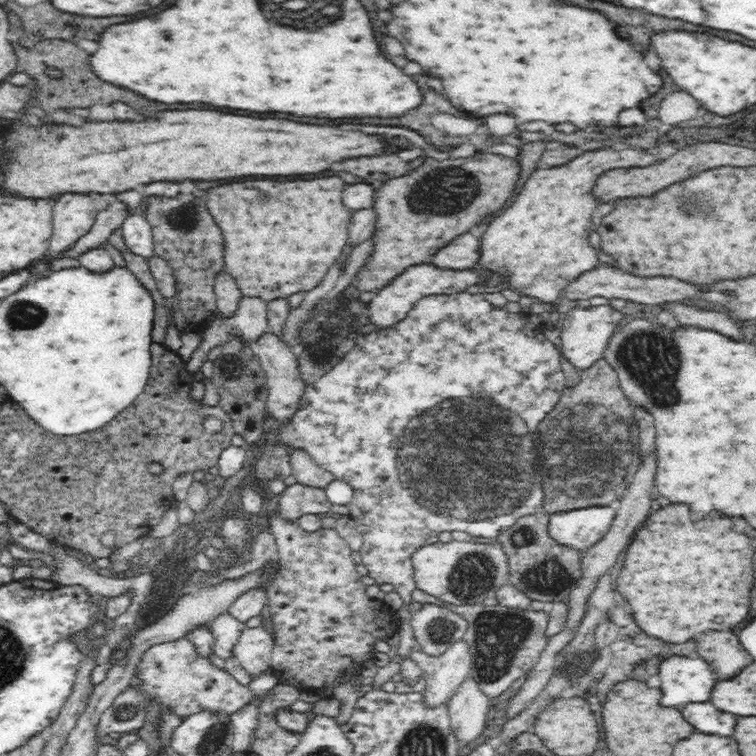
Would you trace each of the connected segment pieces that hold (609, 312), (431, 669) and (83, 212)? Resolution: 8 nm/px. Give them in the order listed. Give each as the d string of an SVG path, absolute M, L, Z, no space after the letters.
M606 304L590 306L589 308L574 308L563 314L558 324L562 342L562 353L579 369L585 369L603 358L606 348L614 332L618 330L624 320L624 314L618 309Z
M458 638L458 640L454 640L450 644L448 650L442 656L431 658L421 651L417 651L416 653L410 652L409 658L412 662L416 661L416 664L423 670L426 682L425 690L423 691L424 699L426 699L426 703L434 705L448 702L456 687L468 676L472 653L470 652L470 645L464 638Z
M78 194L60 196L54 204L48 252L62 255L70 251L82 236L88 234L96 217L96 206L89 196Z

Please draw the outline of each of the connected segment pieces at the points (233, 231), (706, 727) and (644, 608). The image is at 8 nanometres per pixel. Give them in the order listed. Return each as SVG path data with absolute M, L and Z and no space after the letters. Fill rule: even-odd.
M294 176L296 182L254 180L244 184L226 184L220 188L212 188L208 192L210 212L218 220L220 228L224 228L226 238L240 238L228 242L230 254L226 254L226 272L237 282L245 298L259 299L268 305L276 300L287 300L289 296L300 292L308 294L326 278L328 270L340 258L346 244L350 243L350 222L354 214L342 202L342 180L330 178L338 176L326 176L326 180L298 180L298 176ZM258 192L266 192L270 196L270 204L258 204Z
M710 702L690 704L690 708L682 708L686 720L696 726L700 734L716 734L716 736L732 736L736 728L736 718L716 710Z
M682 504L670 506L670 508L662 508L662 510L658 510L656 514L652 514L650 518L646 519L646 524L638 530L636 540L630 544L626 556L623 556L624 566L622 566L621 573L617 579L617 590L625 600L628 600L628 604L634 608L635 621L642 626L641 629L648 636L654 636L654 638L658 638L658 641L668 644L684 644L684 642L690 642L690 640L694 640L696 634L702 634L702 632L708 632L708 630L720 632L720 630L732 630L732 628L746 628L746 624L750 624L750 620L746 620L748 614L750 614L750 590L754 588L754 568L750 564L750 554L752 554L750 538L738 534L734 530L732 520L730 518L724 518L720 512L712 512L706 520L692 522L690 510L686 506L682 506Z

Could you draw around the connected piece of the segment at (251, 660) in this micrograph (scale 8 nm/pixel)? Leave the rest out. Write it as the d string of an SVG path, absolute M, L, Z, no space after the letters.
M263 625L246 627L240 631L234 644L233 655L239 659L244 670L257 676L270 666L274 646L274 634Z

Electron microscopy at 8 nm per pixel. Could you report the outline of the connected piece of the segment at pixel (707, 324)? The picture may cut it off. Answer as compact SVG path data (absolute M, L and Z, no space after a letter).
M671 303L668 312L672 312L682 329L704 330L725 336L732 342L742 342L742 333L735 320L725 313L713 312L696 307L689 307L684 303Z

